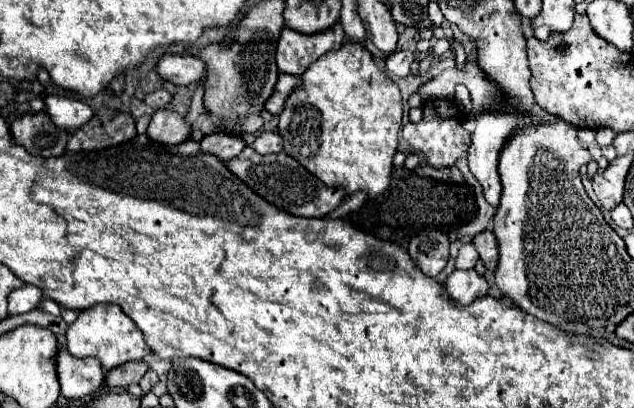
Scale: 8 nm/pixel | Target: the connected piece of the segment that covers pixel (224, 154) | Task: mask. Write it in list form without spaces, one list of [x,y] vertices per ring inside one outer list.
[[[221,132],[205,134],[199,144],[201,144],[201,152],[213,154],[219,160],[231,160],[247,146],[239,136],[225,136]]]

